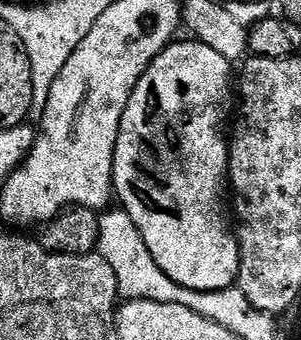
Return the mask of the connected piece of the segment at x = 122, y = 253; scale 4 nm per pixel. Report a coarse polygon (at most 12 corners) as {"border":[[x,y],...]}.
{"border":[[121,207],[99,218],[97,253],[127,301],[179,304],[193,297],[153,260]]}

